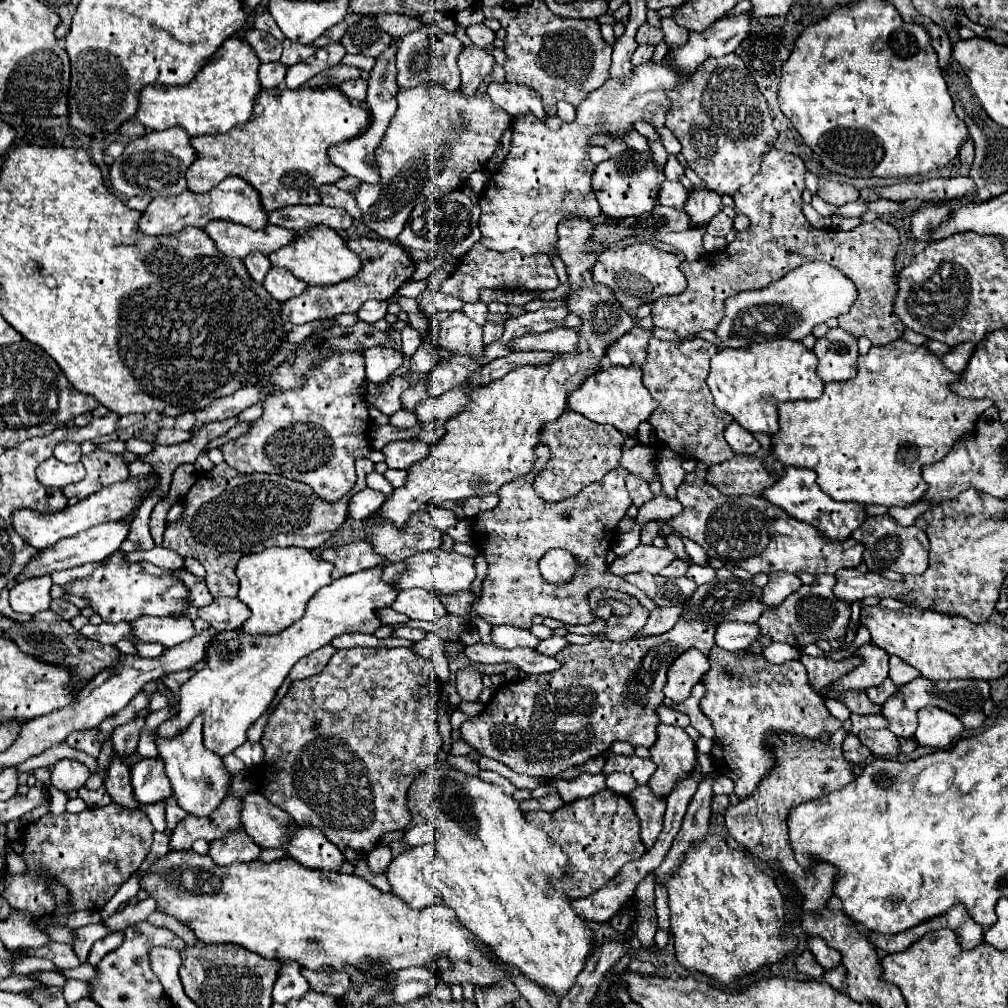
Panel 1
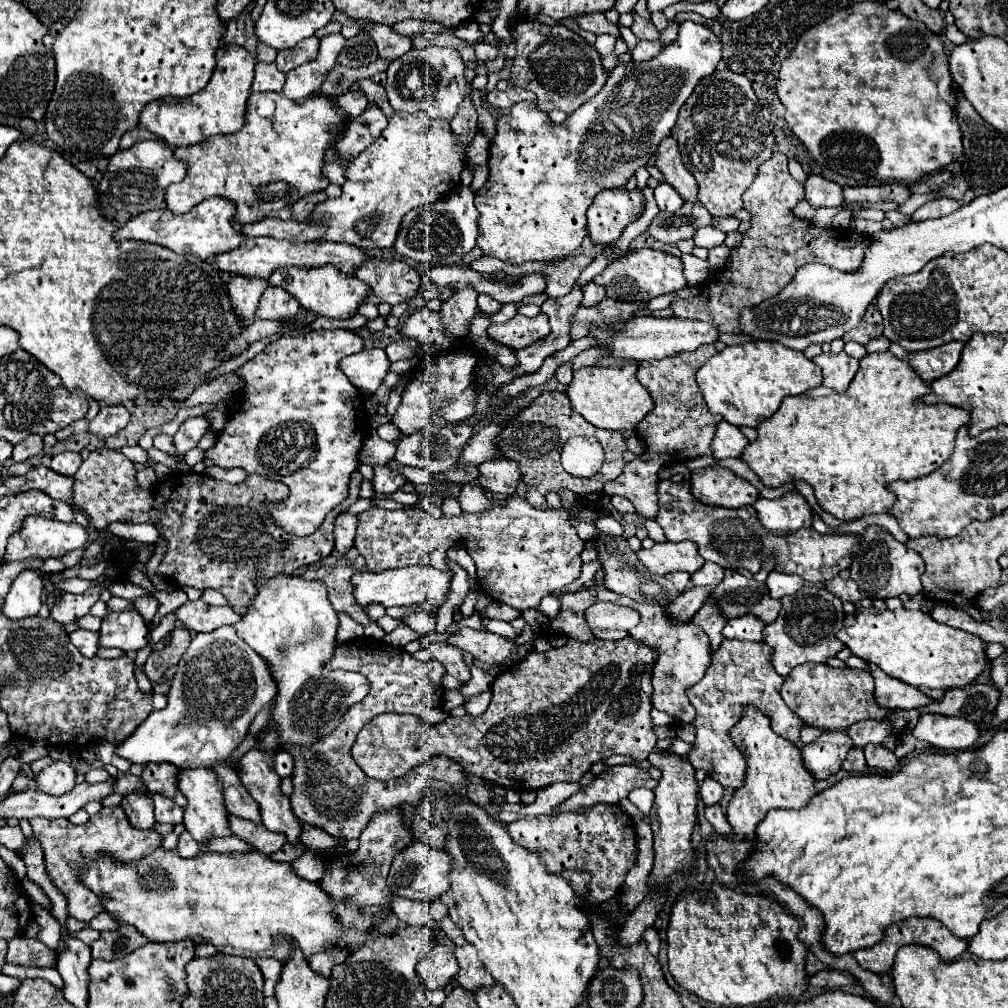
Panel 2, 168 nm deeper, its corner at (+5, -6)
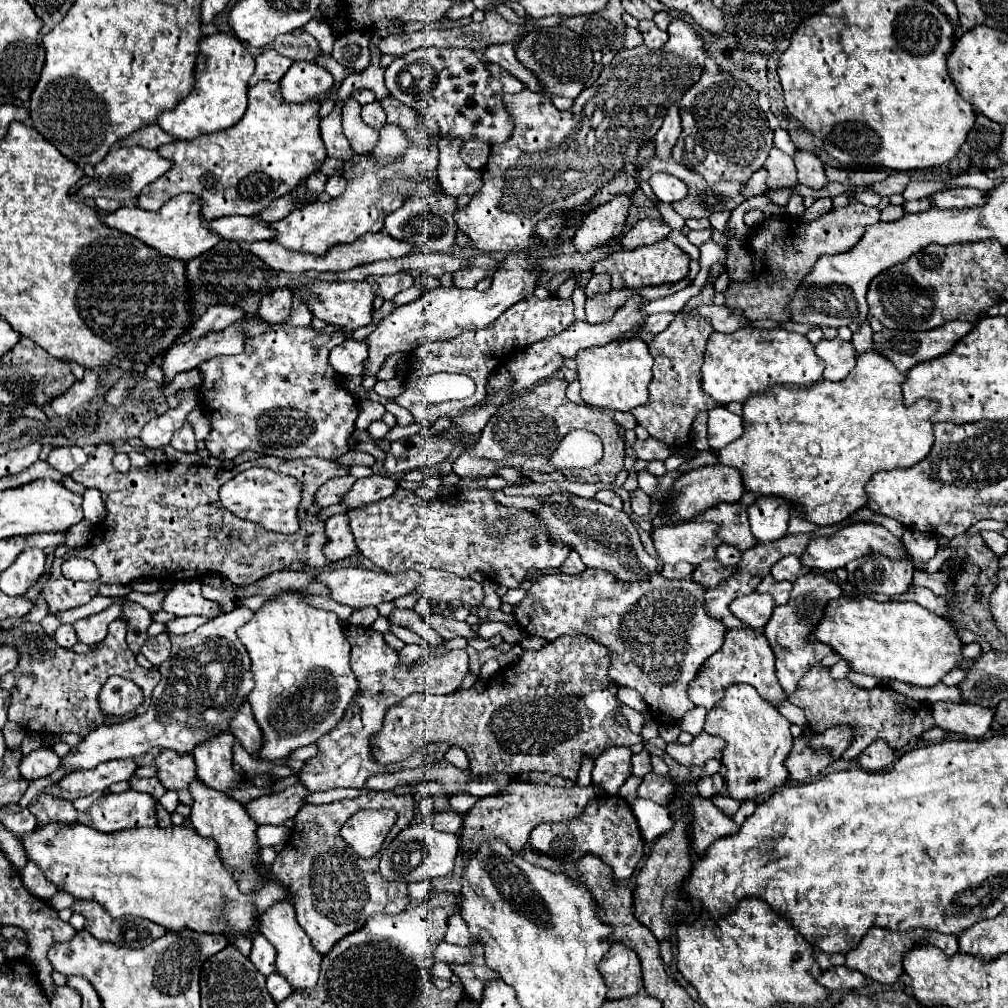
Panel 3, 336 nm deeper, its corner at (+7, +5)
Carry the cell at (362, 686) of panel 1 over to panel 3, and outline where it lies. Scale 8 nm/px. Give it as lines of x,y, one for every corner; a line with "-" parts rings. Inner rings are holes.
347,623
345,631
353,631
349,635
351,669
359,681
359,691
357,691
357,697
353,697
349,709
345,711
345,717
337,723
337,727
325,737
321,737
321,741
317,741
319,745
317,757
309,759
307,765
299,773
299,781
303,781
307,789
311,791
329,791
335,787
361,787
371,775
415,767
415,765
405,765
405,761
393,763
393,765
381,765
379,761
373,759
371,737
373,733
379,731
383,713
389,707
401,703
407,695
417,693
417,691
433,693
433,695
453,693
461,687
463,677
469,672
469,657
465,649
450,650
435,659
418,659
417,662
403,665
399,661
397,651
393,651
385,643
383,635
375,631
373,627

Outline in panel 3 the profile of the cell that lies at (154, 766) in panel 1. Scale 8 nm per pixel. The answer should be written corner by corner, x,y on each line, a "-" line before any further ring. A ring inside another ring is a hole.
167,749
155,759
155,765
159,767
159,781
163,787
177,791
181,803
193,805
189,785
193,779
197,779
195,759
191,755
179,755

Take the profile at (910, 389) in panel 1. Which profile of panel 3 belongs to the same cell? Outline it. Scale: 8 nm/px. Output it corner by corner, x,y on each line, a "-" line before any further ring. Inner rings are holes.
877,351
857,355
851,373
837,383
817,381
809,387
773,385
763,393
753,393
743,403
743,435
717,451
721,465
735,467
741,473
747,491
759,497
775,495
791,507
803,507
803,515
815,525
833,525
843,521
867,501
865,483
877,471
913,467
925,459
933,445
933,425
929,417
937,411
933,401
921,399
913,405
903,405
901,383
903,373
897,373

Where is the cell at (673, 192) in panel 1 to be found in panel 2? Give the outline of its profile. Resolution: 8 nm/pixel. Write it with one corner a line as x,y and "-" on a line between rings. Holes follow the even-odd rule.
661,182
657,188
655,188
655,200
657,200
657,206
659,210
667,210
667,212
675,212
681,208
683,200
679,200
679,194
675,192
675,188
671,188
669,184

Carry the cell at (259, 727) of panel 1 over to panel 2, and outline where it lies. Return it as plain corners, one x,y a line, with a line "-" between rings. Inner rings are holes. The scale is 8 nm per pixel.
227,816
229,826
231,826
231,834
237,838
243,838
245,844
249,844
251,848
263,852
263,854
273,854
283,846
283,836
275,834
275,832
267,832
263,828
263,824
251,824
249,820
239,820
235,816

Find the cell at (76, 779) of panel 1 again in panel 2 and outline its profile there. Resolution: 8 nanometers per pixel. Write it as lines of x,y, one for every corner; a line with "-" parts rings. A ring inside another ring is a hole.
53,762
51,766
45,766
41,774
35,776
39,790
51,796
61,796
69,792
75,786
75,778
75,770
65,762

